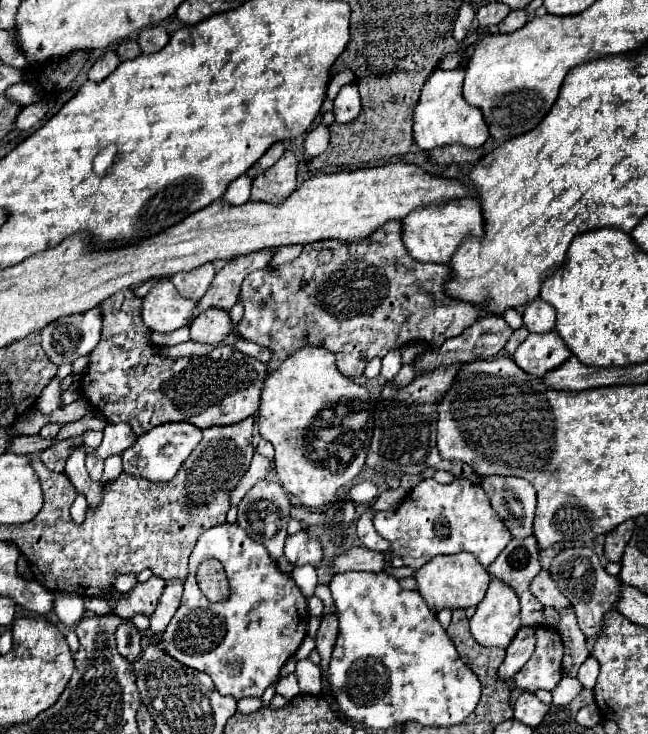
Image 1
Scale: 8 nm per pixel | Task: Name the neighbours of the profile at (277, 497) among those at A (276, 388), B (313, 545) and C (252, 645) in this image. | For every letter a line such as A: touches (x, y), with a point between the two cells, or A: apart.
A: touches (285, 489)
B: touches (283, 545)
C: touches (256, 541)

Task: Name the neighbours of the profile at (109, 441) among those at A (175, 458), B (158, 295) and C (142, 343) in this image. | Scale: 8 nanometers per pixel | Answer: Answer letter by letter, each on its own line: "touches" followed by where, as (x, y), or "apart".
A: touches (129, 446)
B: apart
C: touches (127, 424)

